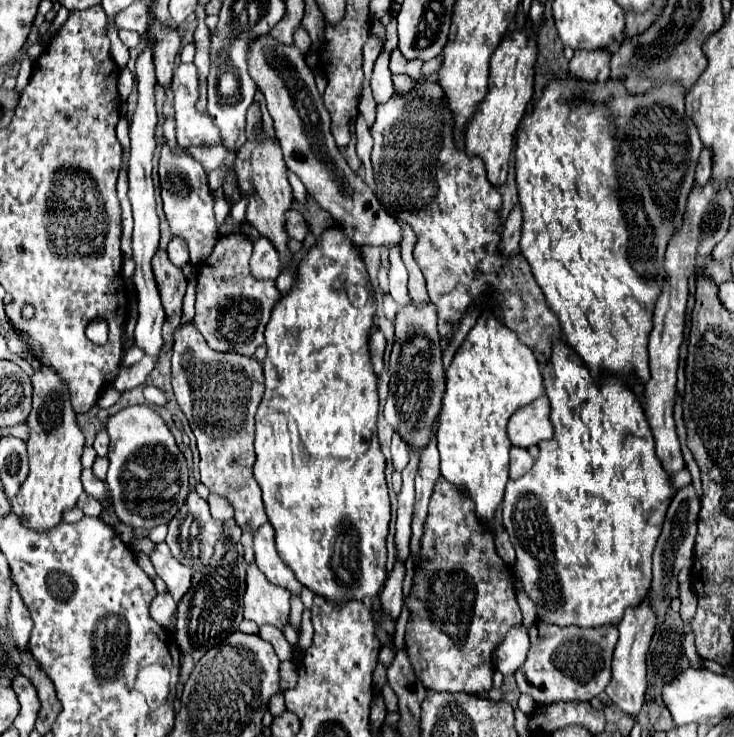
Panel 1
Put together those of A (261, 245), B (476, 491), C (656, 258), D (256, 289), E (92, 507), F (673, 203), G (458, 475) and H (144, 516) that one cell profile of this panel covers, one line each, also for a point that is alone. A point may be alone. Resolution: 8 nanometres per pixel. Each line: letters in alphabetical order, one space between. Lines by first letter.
A
B G
C F
D
E
H

